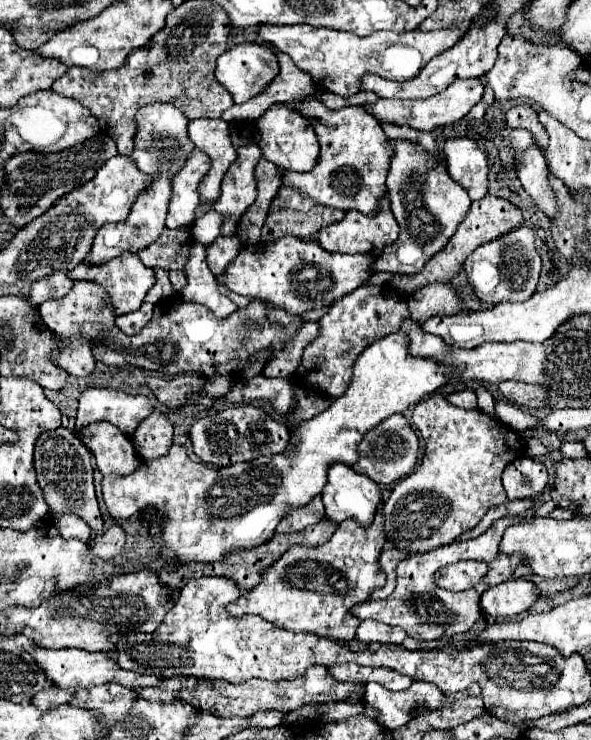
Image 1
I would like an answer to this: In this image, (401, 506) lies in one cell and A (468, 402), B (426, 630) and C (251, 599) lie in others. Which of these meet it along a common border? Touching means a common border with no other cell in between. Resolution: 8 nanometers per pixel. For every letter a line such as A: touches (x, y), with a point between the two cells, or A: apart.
A: touches (458, 406)
B: touches (434, 549)
C: touches (383, 521)

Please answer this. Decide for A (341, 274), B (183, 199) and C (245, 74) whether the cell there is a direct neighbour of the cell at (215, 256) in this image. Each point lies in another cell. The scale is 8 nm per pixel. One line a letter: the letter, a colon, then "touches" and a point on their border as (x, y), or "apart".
A: touches (231, 262)
B: apart
C: apart

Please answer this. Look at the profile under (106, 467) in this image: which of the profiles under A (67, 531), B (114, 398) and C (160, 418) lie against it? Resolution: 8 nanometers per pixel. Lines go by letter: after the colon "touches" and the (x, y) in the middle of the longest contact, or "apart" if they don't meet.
A: apart
B: touches (108, 422)
C: touches (136, 450)

